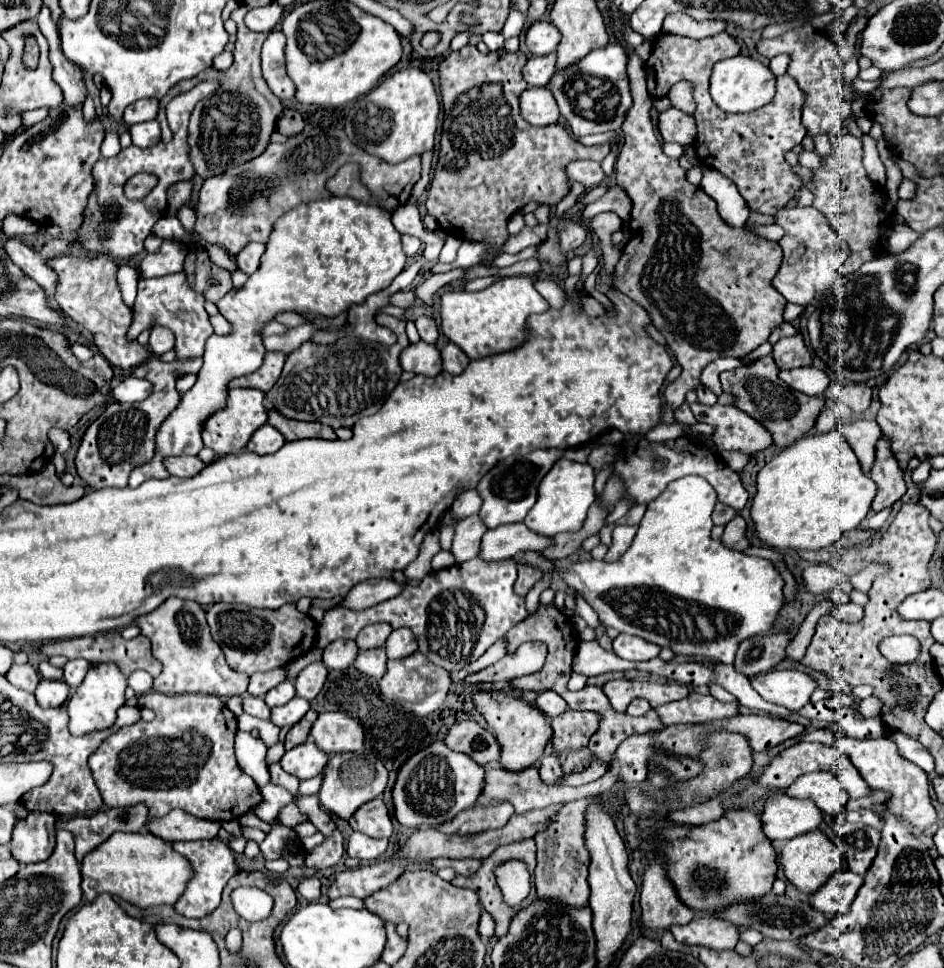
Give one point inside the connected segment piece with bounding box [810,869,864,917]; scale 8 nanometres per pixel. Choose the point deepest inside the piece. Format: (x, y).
(834, 897)

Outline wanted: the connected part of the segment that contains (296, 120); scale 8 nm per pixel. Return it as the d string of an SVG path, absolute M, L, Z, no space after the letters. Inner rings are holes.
M284 109L282 115L278 117L278 123L276 123L276 131L290 137L290 135L296 135L298 131L304 129L304 119L302 115L296 111L296 109Z

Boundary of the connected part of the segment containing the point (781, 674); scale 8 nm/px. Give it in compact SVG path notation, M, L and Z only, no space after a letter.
M774 669L754 677L752 687L768 703L798 711L810 701L818 683L812 675L798 669Z

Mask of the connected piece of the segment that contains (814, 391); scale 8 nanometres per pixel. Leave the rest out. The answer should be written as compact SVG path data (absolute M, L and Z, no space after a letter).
M812 365L802 367L802 369L780 371L780 379L788 387L792 387L792 389L804 393L804 395L822 395L826 391L828 383L830 383L828 375L824 371L812 367Z

